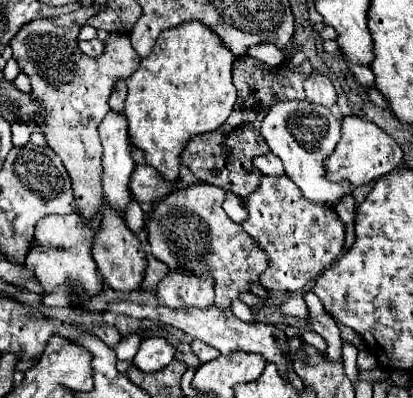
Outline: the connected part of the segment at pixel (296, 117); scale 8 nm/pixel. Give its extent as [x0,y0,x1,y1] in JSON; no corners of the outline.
[261,99,351,207]

